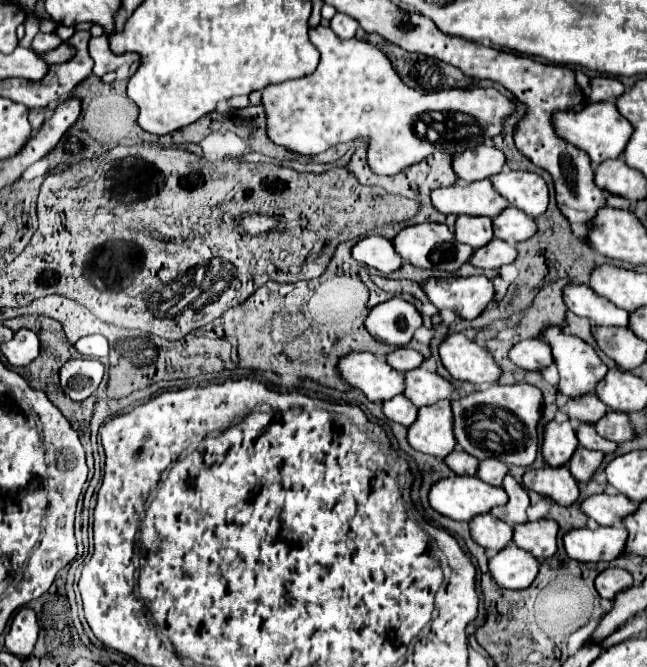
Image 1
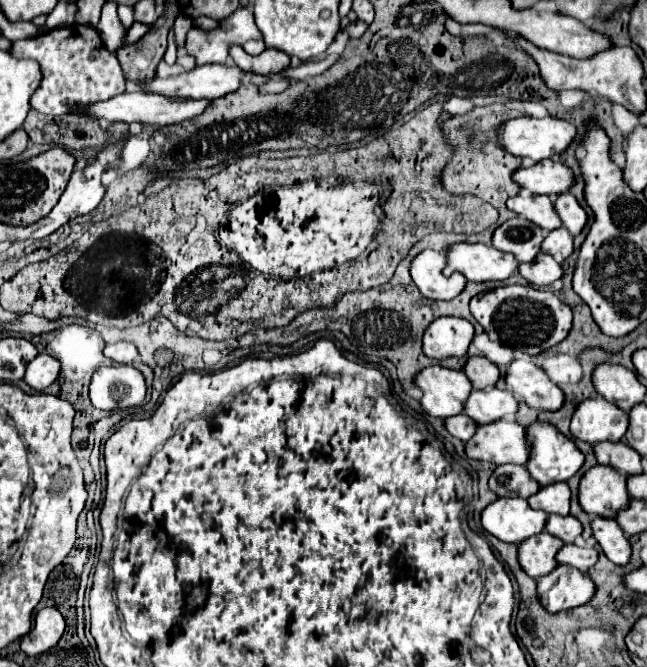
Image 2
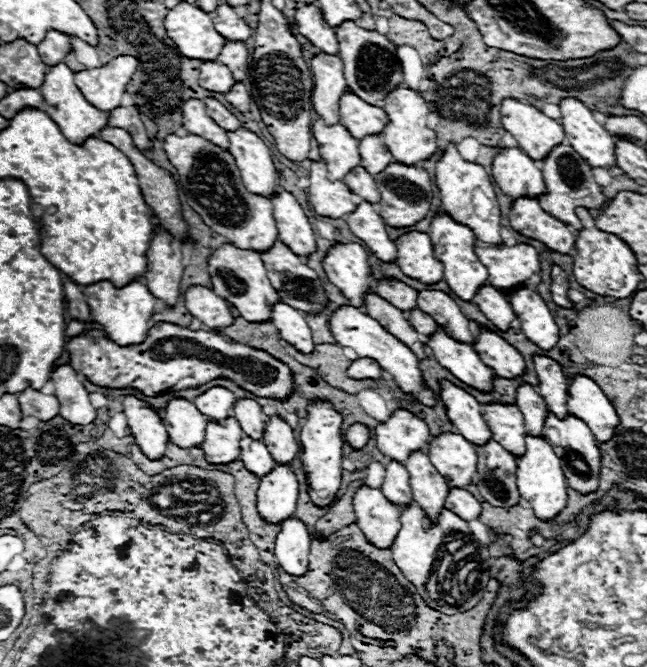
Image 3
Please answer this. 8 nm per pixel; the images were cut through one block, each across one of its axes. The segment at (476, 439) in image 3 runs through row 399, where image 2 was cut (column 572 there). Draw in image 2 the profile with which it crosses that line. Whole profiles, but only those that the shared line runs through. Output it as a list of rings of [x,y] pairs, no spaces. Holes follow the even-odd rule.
[[[536,420],[530,426],[524,426],[524,432],[526,432],[526,444],[530,448],[530,456],[528,456],[528,462],[524,466],[530,474],[530,478],[534,478],[540,486],[548,486],[548,484],[554,484],[554,482],[564,482],[570,476],[574,476],[578,472],[578,468],[582,466],[584,454],[554,424]]]

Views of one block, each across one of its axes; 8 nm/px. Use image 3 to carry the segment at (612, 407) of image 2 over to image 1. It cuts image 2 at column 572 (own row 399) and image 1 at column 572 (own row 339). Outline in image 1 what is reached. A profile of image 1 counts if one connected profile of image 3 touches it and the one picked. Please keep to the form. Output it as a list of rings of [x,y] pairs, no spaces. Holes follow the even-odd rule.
[[[546,326],[542,332],[540,332],[540,338],[544,342],[550,344],[552,348],[552,356],[554,356],[554,364],[558,366],[558,372],[560,372],[560,384],[558,384],[558,390],[564,394],[564,396],[580,396],[584,392],[590,392],[594,390],[594,386],[606,376],[608,372],[608,366],[602,364],[602,360],[598,358],[596,350],[586,344],[582,338],[578,336],[570,336],[566,334],[564,328],[560,326]]]

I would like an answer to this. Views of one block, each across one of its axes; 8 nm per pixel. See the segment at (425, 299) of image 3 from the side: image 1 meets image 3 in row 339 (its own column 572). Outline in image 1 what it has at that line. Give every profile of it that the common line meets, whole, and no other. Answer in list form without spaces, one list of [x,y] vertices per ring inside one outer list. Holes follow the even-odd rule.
[[[578,446],[576,452],[572,454],[568,468],[572,472],[572,476],[576,480],[590,480],[592,474],[598,470],[598,466],[602,464],[604,454],[598,450],[588,450],[584,446]]]

